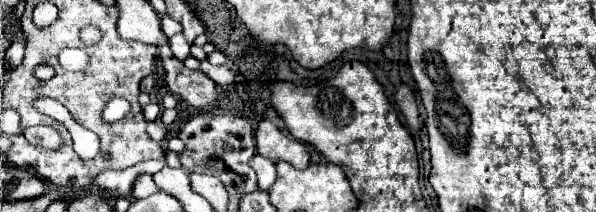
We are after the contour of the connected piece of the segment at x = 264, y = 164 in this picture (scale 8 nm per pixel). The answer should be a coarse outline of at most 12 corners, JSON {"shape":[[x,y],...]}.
{"shape":[[254,155],[250,167],[258,189],[268,191],[276,181],[274,161]]}

